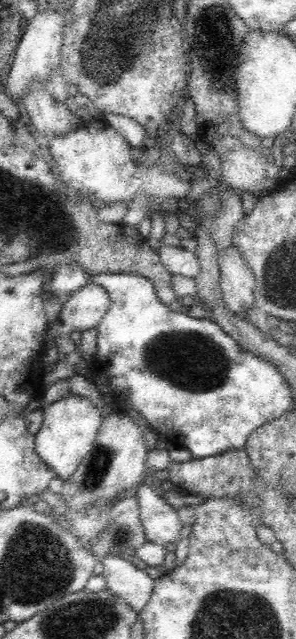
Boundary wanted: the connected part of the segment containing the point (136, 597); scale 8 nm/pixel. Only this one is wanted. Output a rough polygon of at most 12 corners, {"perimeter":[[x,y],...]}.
{"perimeter":[[127,558],[101,563],[106,588],[140,612],[155,580]]}

